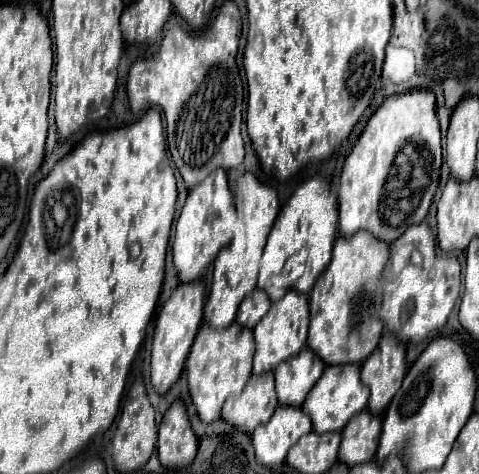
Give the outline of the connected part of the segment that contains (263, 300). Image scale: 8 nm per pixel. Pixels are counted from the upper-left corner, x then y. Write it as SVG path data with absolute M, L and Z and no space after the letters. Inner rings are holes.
M253 289L253 291L241 301L235 321L253 329L253 327L257 325L257 321L269 311L269 307L271 307L269 295L267 295L263 289Z

